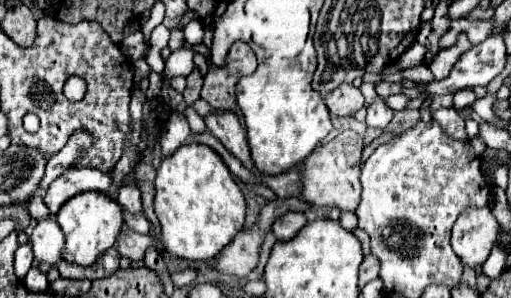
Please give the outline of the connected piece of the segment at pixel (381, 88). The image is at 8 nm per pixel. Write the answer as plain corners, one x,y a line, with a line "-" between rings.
380,80
378,84
376,84
376,94
380,96
380,98
386,98
386,96
390,96
390,94
400,94
402,92
402,84
400,82
386,82
386,80

